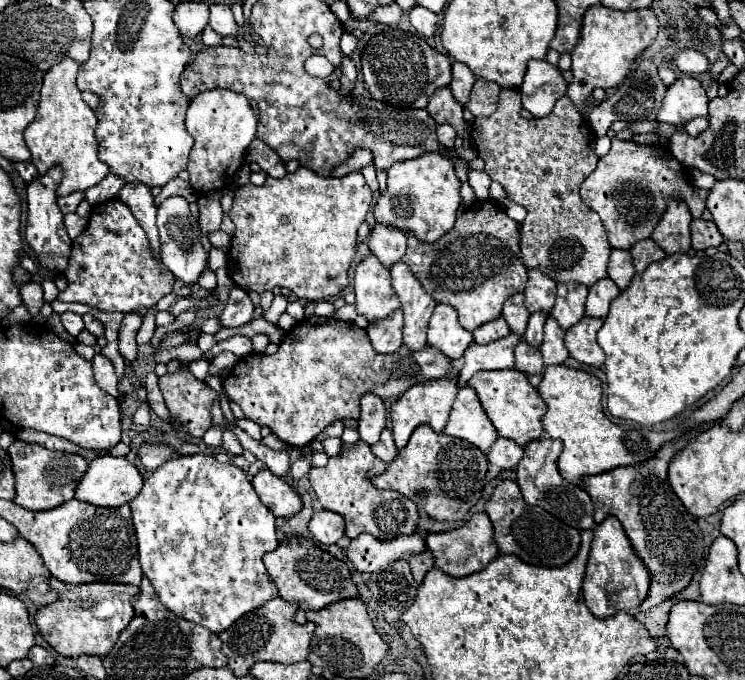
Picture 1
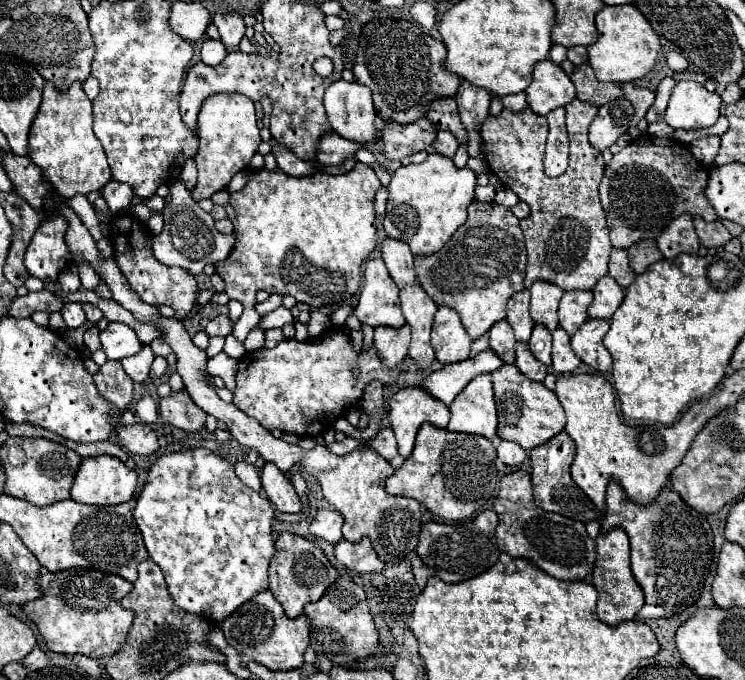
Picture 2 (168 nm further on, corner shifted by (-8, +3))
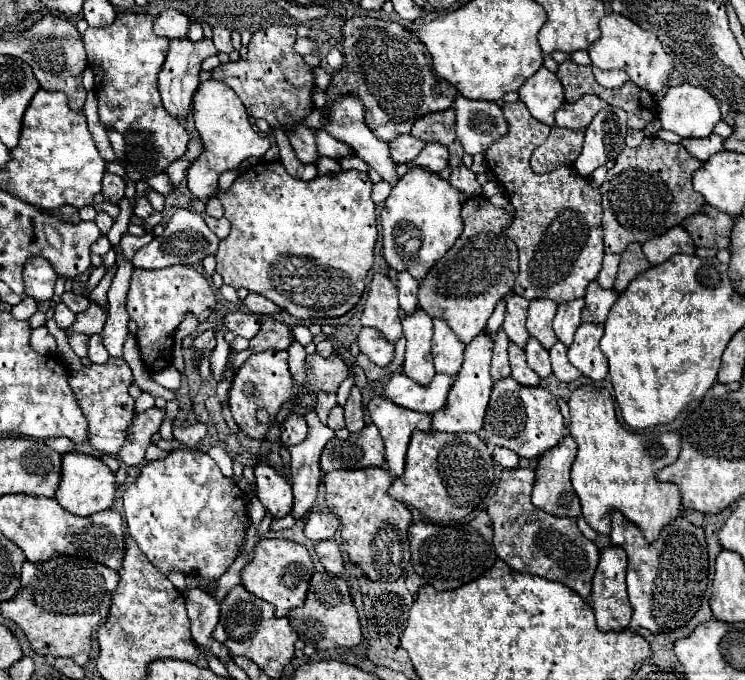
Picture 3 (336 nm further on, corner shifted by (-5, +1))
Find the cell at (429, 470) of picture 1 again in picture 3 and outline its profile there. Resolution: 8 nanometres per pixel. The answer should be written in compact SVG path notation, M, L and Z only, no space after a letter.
M416 430L406 454L406 470L388 488L394 500L426 514L434 522L466 518L486 498L494 480L494 460L478 434Z

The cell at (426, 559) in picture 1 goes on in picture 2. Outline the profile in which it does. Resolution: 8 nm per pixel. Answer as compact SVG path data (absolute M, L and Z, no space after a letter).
M413 556L411 558L411 564L413 564L413 576L415 576L415 582L419 588L425 588L425 582L429 576L433 576L431 570L427 570L427 566L423 566L421 558L419 556Z

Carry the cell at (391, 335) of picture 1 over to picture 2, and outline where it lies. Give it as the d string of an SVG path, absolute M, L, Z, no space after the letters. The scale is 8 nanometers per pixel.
M407 324L403 328L377 326L373 336L373 348L377 350L379 358L387 364L387 368L397 368L407 356L409 338L411 338L411 328L407 328Z

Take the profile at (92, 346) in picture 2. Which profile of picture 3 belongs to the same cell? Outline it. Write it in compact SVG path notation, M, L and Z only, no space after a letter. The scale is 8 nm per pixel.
M70 334L70 336L68 336L68 342L70 342L72 350L74 350L80 358L86 358L86 356L88 356L88 336L84 336L84 334Z

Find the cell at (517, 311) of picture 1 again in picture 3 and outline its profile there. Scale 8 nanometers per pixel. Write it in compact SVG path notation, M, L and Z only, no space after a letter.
M508 294L506 296L506 318L504 318L502 330L520 348L524 348L528 338L530 338L530 334L526 330L526 310L528 310L528 300L526 298L522 298L518 294Z

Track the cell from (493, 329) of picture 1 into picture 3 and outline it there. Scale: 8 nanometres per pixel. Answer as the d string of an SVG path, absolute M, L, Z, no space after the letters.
M498 330L494 336L494 348L492 348L492 378L502 380L510 374L510 364L508 364L508 336Z

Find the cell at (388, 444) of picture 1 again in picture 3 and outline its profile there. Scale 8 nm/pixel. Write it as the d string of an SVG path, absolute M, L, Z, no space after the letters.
M368 424L360 432L350 434L350 438L344 442L332 438L322 450L320 468L324 472L330 472L332 468L366 468L366 466L384 466L384 440L374 424Z

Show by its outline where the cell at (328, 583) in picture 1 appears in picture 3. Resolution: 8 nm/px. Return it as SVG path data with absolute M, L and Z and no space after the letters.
M260 540L254 548L252 560L242 570L242 584L254 596L274 604L276 616L288 616L290 608L304 604L314 572L314 562L306 546L292 540Z

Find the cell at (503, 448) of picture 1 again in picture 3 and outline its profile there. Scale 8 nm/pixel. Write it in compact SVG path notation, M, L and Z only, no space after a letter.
M494 448L494 460L504 468L516 468L520 462L520 456L508 448Z

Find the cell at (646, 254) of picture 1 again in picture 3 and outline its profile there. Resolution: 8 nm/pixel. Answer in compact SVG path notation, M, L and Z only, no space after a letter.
M634 242L630 244L624 252L622 252L622 262L620 262L620 270L618 270L618 280L616 280L616 290L622 292L630 280L634 280L638 274L646 272L652 264L646 260L644 252L642 252L642 244Z

